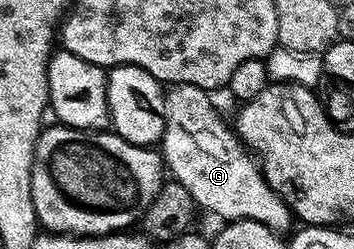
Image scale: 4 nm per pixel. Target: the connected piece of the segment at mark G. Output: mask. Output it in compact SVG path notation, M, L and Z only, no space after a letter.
M175 83L166 91L166 129L160 154L172 179L191 194L201 210L203 207L219 215L222 221L260 221L260 225L268 225L273 231L289 232L292 224L289 205L268 185L261 166L243 147L235 128L218 115L219 108L212 105L209 94L196 85Z

